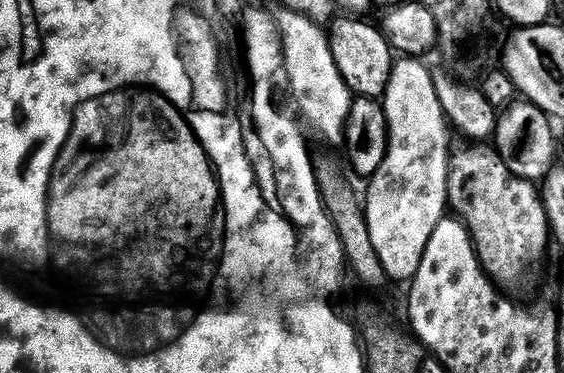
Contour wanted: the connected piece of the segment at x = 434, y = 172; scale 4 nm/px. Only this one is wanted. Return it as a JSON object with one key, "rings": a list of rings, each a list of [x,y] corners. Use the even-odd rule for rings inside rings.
{"rings":[[[407,55],[392,64],[389,87],[381,98],[387,116],[387,154],[381,167],[377,167],[375,174],[366,182],[365,212],[369,239],[373,239],[377,259],[381,259],[381,267],[392,282],[407,283],[417,275],[421,259],[425,255],[425,247],[429,247],[429,239],[433,231],[437,231],[437,223],[443,221],[449,209],[447,180],[451,170],[453,133],[449,128],[447,116],[443,114],[441,99],[437,99],[437,87],[432,70],[427,70],[419,61],[422,60]]]}

